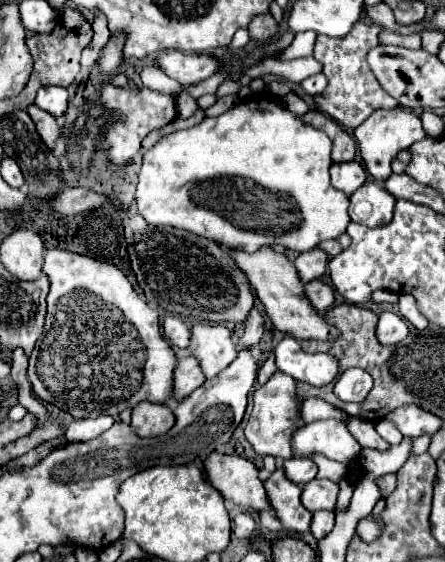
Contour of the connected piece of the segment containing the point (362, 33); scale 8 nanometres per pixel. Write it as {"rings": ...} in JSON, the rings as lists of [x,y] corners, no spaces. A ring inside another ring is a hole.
{"rings":[[[363,20],[355,24],[355,28],[343,36],[343,38],[327,38],[327,36],[317,36],[315,42],[315,54],[313,58],[323,64],[323,74],[327,76],[329,84],[327,90],[319,96],[315,96],[317,110],[327,114],[331,120],[337,124],[355,130],[361,122],[365,122],[367,116],[371,116],[375,110],[395,110],[399,108],[399,102],[391,98],[375,74],[369,70],[367,64],[367,52],[375,46],[379,46],[379,34],[381,28],[375,24],[365,24]]]}

